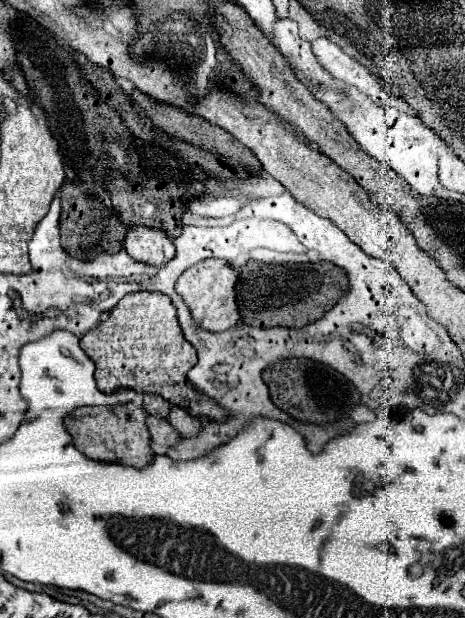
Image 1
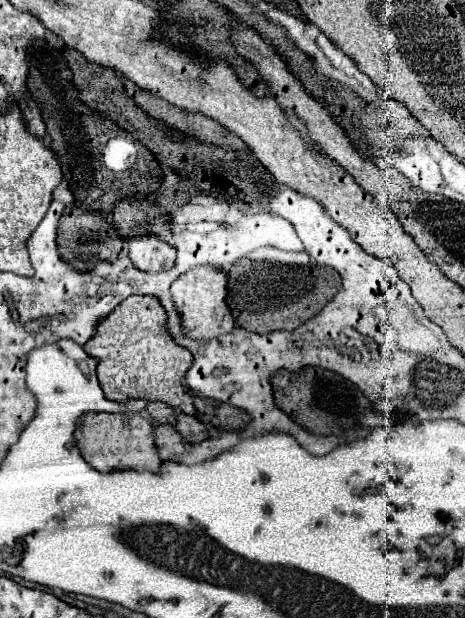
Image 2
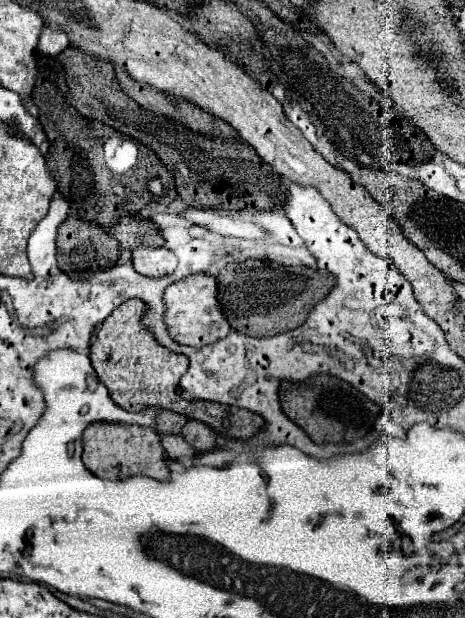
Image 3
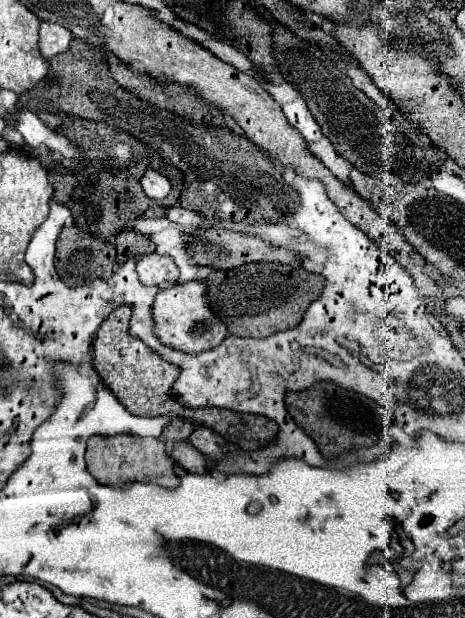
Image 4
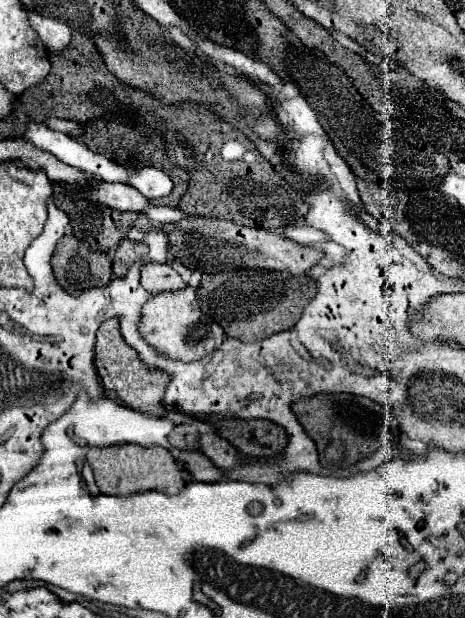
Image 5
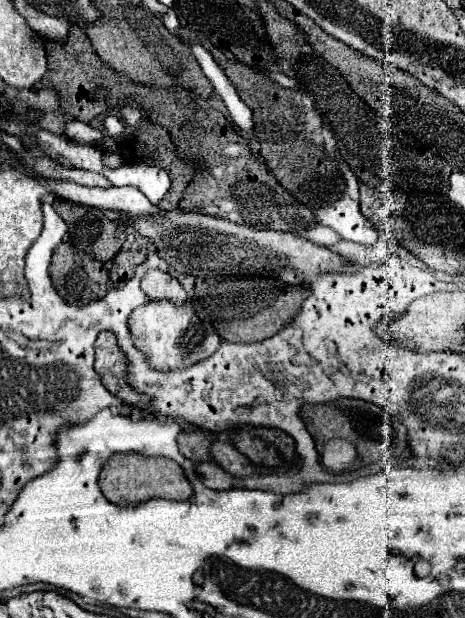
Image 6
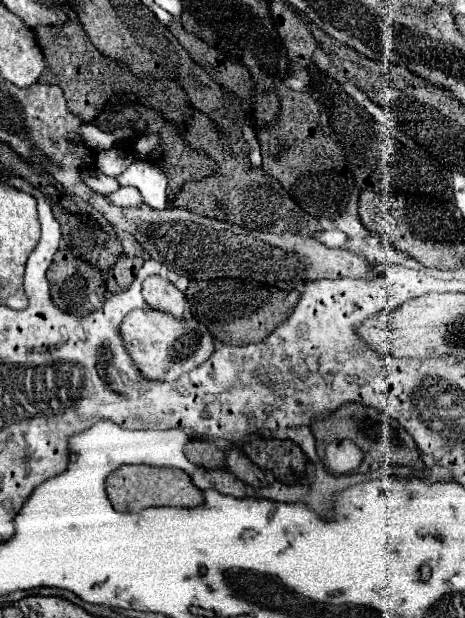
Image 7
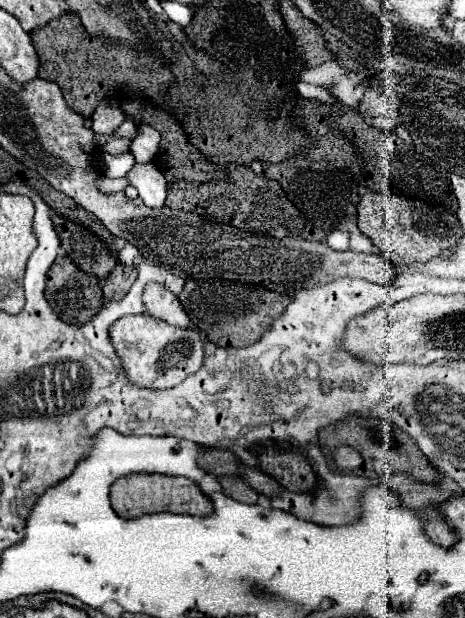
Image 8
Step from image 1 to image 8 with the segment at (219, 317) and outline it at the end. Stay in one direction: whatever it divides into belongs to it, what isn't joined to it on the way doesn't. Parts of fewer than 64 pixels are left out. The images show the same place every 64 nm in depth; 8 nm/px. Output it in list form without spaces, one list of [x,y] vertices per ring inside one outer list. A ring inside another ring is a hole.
[[[148,314],[124,316],[110,326],[108,334],[112,346],[116,348],[116,354],[122,360],[126,376],[138,388],[150,388],[150,390],[172,388],[180,384],[186,376],[194,374],[204,362],[206,340],[202,340],[202,334],[198,330],[180,330]]]

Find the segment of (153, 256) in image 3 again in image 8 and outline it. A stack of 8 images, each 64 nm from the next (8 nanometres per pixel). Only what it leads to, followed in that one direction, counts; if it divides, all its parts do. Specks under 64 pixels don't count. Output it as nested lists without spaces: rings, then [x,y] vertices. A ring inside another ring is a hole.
[[[148,284],[146,286],[144,306],[152,318],[164,320],[176,328],[190,328],[190,318],[186,316],[178,298],[160,284]]]

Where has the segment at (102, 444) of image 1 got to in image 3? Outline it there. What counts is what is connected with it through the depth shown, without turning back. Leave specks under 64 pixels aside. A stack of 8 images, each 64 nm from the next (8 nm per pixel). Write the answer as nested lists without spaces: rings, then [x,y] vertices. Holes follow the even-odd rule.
[[[92,424],[84,432],[84,464],[86,468],[106,480],[126,480],[128,476],[148,476],[154,480],[168,480],[164,448],[160,436],[150,428],[128,424]]]

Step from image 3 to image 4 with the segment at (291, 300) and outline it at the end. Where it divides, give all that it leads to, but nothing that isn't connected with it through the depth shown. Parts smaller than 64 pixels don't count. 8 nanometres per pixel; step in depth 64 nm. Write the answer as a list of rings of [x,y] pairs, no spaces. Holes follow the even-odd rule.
[[[244,264],[234,270],[208,274],[206,284],[208,304],[226,324],[230,334],[242,338],[266,338],[300,324],[310,302],[320,296],[324,278],[310,274],[304,268],[296,272],[290,266],[280,264]]]

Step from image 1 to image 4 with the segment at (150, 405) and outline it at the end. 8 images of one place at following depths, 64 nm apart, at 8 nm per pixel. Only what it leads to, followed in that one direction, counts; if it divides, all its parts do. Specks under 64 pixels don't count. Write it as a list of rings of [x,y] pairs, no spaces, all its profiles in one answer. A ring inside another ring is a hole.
[[[178,418],[178,420],[170,422],[170,426],[164,430],[162,438],[166,438],[164,442],[188,442],[192,432],[194,432],[194,424],[192,422],[186,424],[186,420]]]

